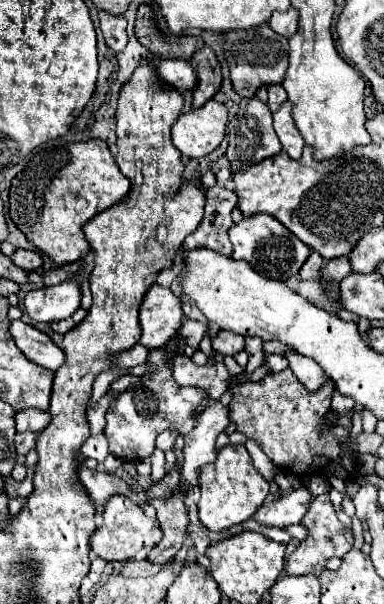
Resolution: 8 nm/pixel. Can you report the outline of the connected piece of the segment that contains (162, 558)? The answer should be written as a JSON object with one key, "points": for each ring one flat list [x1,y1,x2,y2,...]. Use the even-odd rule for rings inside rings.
{"points":[[177,494,167,500,153,500,151,504,157,510,157,520,163,530,163,540,149,552,149,560,155,564,163,564,175,558,175,554,181,550,185,534,187,534,187,506,185,506,187,494]]}

